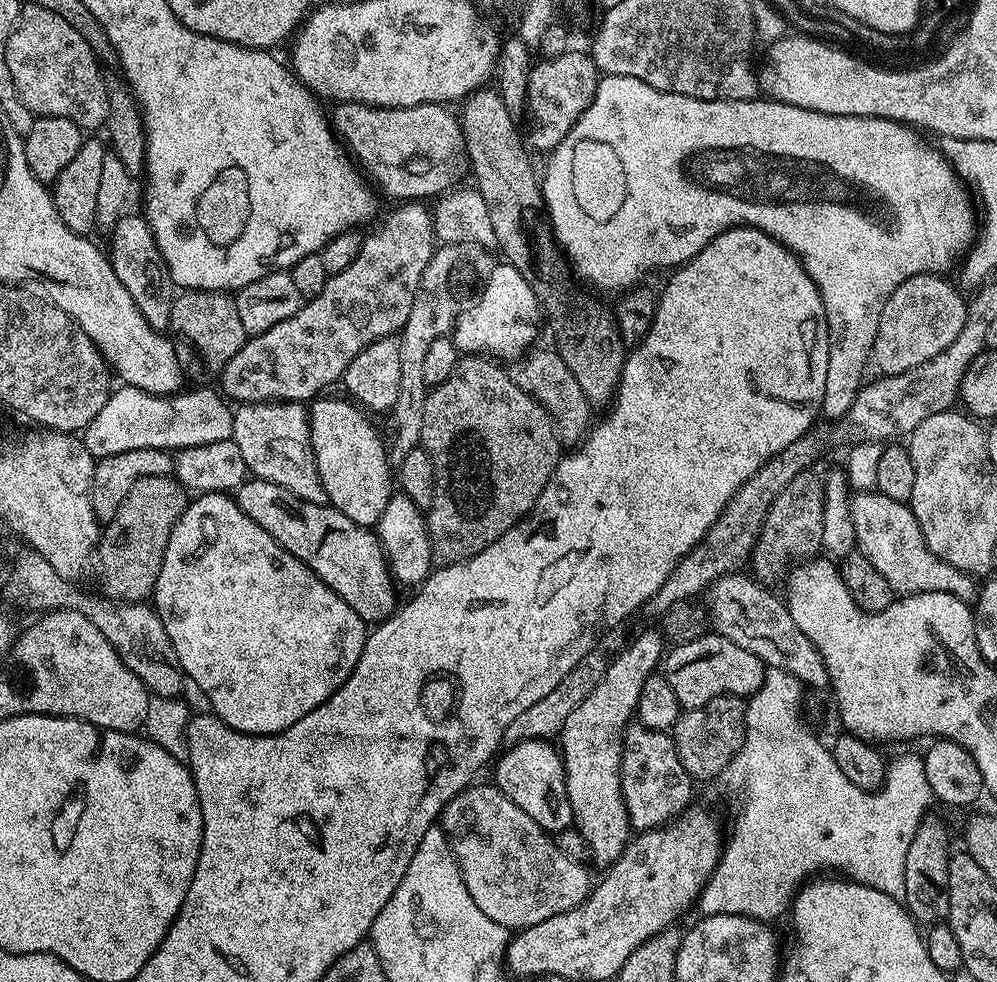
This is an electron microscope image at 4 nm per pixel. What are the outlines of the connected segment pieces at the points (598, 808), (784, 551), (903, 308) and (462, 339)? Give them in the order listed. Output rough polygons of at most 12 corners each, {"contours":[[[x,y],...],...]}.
{"contours":[[[640,632],[558,737],[572,822],[610,866],[630,843],[624,730],[666,641]],[[805,468],[779,492],[752,551],[780,581],[822,544],[825,492]],[[940,274],[890,294],[872,360],[883,375],[930,362],[969,301]],[[507,262],[450,335],[501,361],[537,343],[542,305]]]}

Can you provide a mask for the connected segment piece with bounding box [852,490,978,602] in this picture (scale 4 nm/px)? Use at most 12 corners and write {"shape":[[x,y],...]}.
{"shape":[[852,498],[856,548],[900,596],[975,601],[978,584],[928,549],[911,507]]}

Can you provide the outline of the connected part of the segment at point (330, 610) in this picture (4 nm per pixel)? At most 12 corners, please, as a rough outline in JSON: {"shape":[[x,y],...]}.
{"shape":[[231,495],[152,591],[185,677],[269,736],[350,678],[366,621]]}

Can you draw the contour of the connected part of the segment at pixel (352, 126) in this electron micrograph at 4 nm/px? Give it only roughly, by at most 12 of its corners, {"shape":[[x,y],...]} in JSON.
{"shape":[[340,102],[330,127],[392,202],[457,183],[464,132],[442,104]]}

